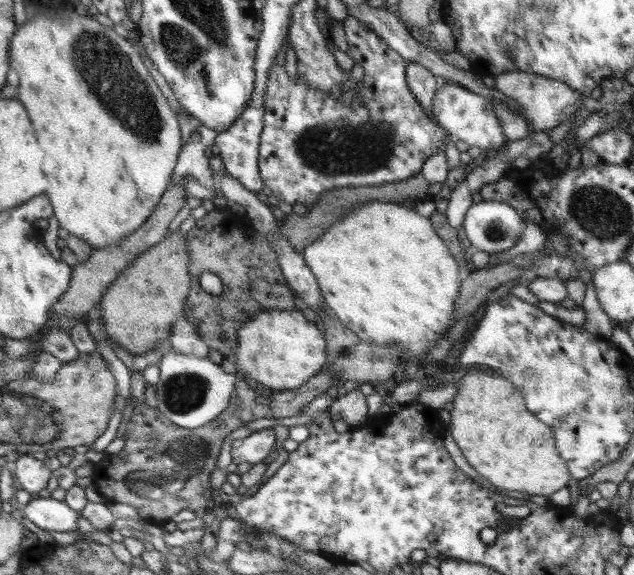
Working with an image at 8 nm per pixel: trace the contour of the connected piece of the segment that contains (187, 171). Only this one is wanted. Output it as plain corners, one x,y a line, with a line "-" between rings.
203,124
197,132
201,136
200,140
191,141
181,148
172,181
168,186
179,183
186,176
192,176
206,189
213,189
217,184
213,170
211,170
207,149
214,146
215,137
219,134

